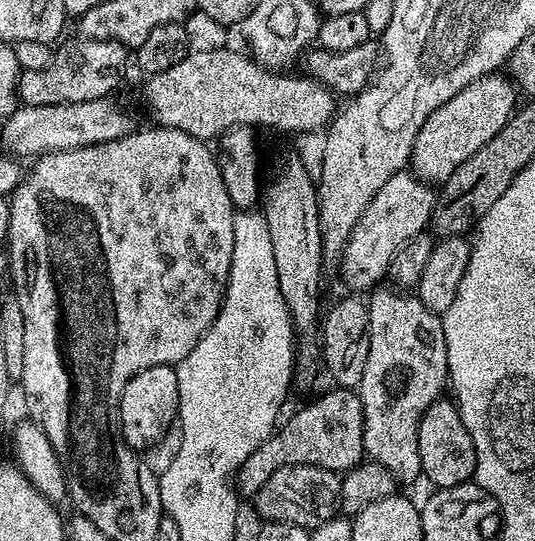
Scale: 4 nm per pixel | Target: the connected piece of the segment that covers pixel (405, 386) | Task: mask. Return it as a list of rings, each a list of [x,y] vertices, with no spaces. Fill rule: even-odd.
[[[379,287],[368,300],[370,310],[368,362],[364,365],[364,378],[358,384],[356,391],[358,397],[362,399],[362,409],[364,410],[365,455],[388,469],[394,475],[395,480],[406,485],[422,476],[420,422],[424,418],[428,406],[432,406],[440,399],[445,393],[442,391],[447,391],[450,374],[448,350],[444,342],[441,315],[428,310],[428,306],[424,306],[424,302],[419,300],[417,295],[386,287]]]

